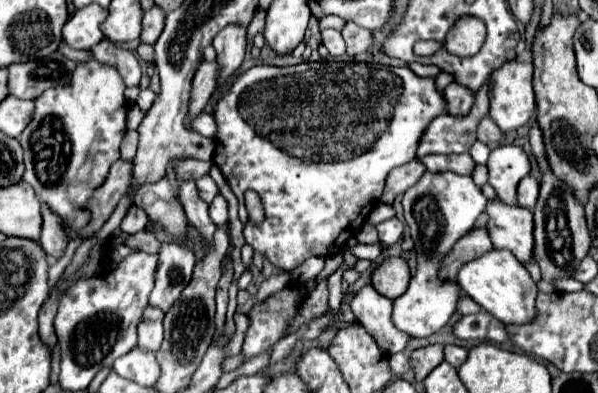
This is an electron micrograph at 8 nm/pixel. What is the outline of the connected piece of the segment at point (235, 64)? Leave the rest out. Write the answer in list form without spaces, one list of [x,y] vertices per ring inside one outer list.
[[[243,25],[223,27],[213,39],[213,47],[217,51],[217,61],[221,65],[219,81],[225,81],[239,69],[239,65],[243,61],[245,47],[247,47],[247,27],[243,27]]]

